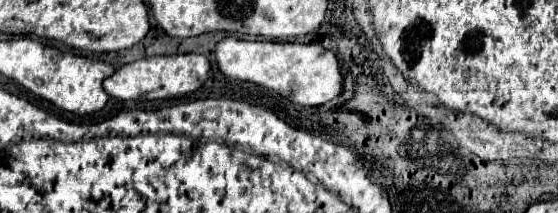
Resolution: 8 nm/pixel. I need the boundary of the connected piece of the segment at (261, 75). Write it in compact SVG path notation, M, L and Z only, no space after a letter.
M224 37L216 43L216 63L218 69L240 81L250 81L260 87L272 89L274 93L288 97L290 101L316 107L332 101L342 91L342 75L338 69L336 55L316 43L298 45L298 43L274 43L274 41L244 41L236 37Z

